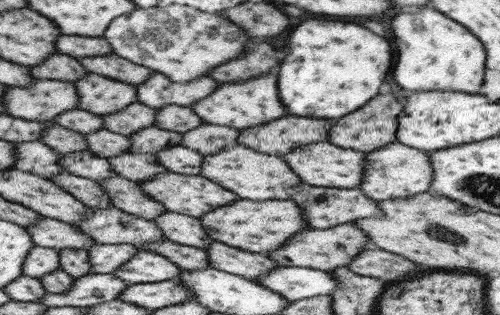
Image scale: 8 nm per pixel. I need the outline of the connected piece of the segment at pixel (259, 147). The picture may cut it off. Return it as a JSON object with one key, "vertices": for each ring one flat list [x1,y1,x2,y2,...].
{"vertices":[[285,116,261,126,239,130,237,144,274,157,281,157,298,146,327,139,331,120]]}

